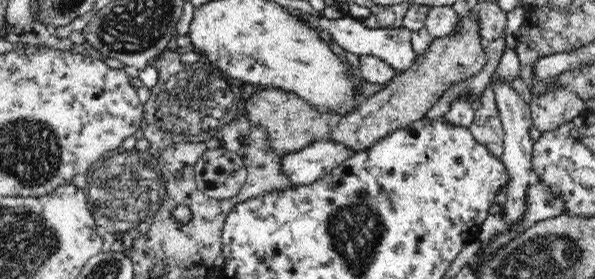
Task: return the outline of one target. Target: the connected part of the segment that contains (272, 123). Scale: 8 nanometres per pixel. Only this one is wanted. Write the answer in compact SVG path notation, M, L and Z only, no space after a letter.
M271 87L260 88L248 101L244 102L243 108L248 112L250 123L261 125L266 129L272 140L272 149L286 153L302 151L318 141L328 140L332 128L340 118L334 112L314 108L296 93Z

